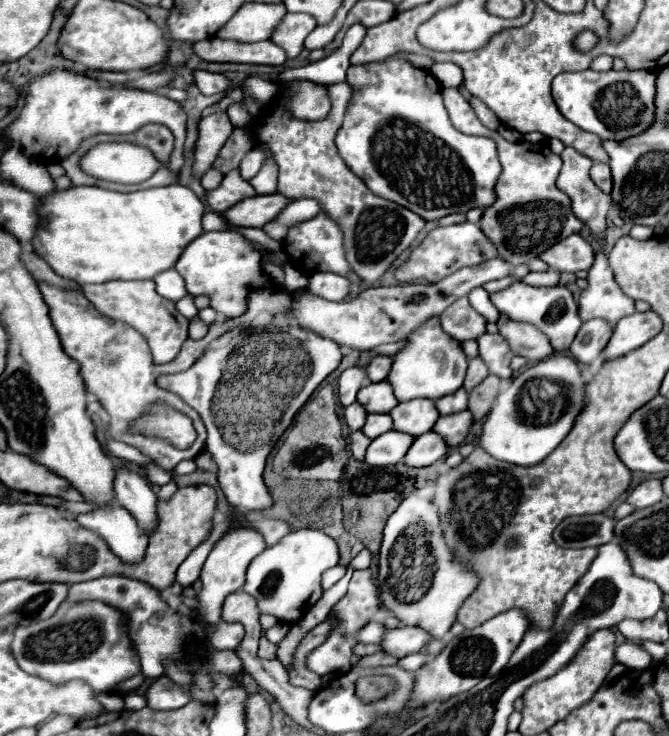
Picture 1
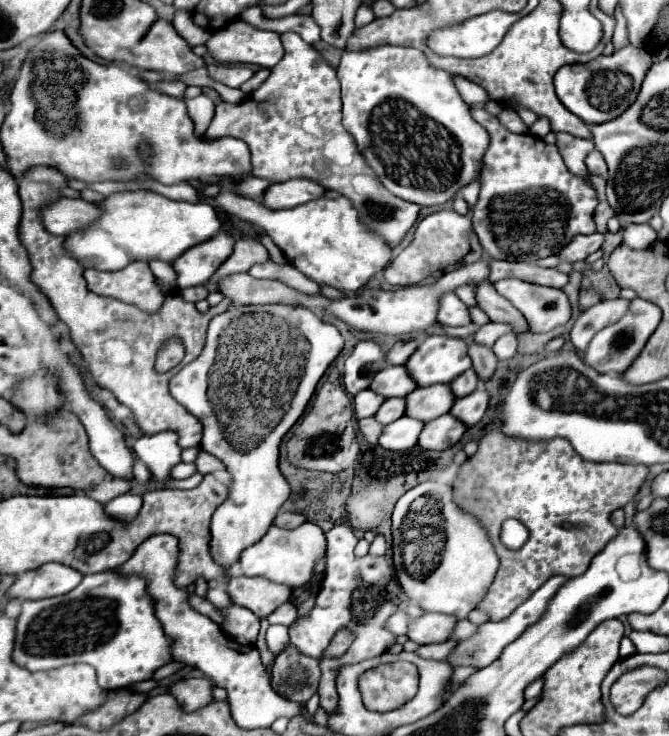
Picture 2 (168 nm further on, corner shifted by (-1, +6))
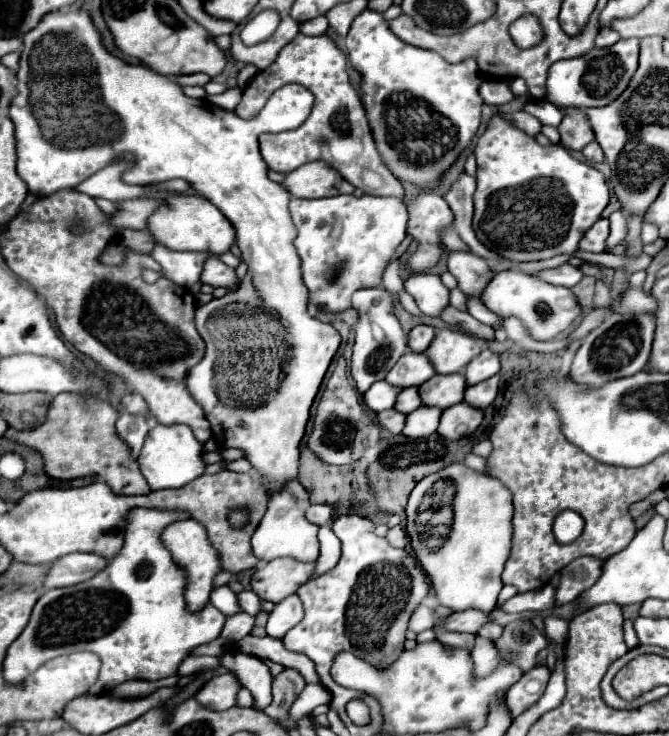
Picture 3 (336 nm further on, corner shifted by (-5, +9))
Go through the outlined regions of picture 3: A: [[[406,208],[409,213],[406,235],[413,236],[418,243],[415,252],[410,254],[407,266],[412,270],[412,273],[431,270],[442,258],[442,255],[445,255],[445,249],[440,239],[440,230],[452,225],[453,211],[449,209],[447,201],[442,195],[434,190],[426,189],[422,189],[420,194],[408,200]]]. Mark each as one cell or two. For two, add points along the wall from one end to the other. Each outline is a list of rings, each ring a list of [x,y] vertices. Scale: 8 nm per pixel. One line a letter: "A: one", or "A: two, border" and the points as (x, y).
A: one

